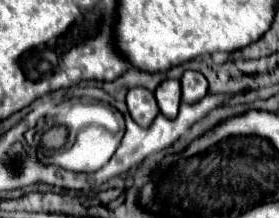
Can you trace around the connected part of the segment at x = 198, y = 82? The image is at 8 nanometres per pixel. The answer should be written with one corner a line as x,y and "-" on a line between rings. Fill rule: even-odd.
187,70
181,78
181,88
183,88
183,102
193,104
207,94
207,80
199,72

